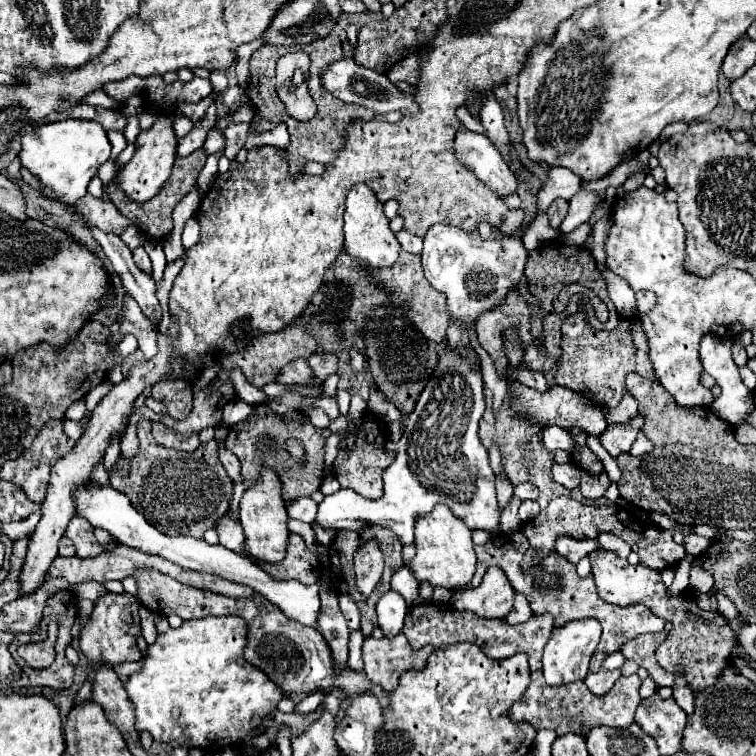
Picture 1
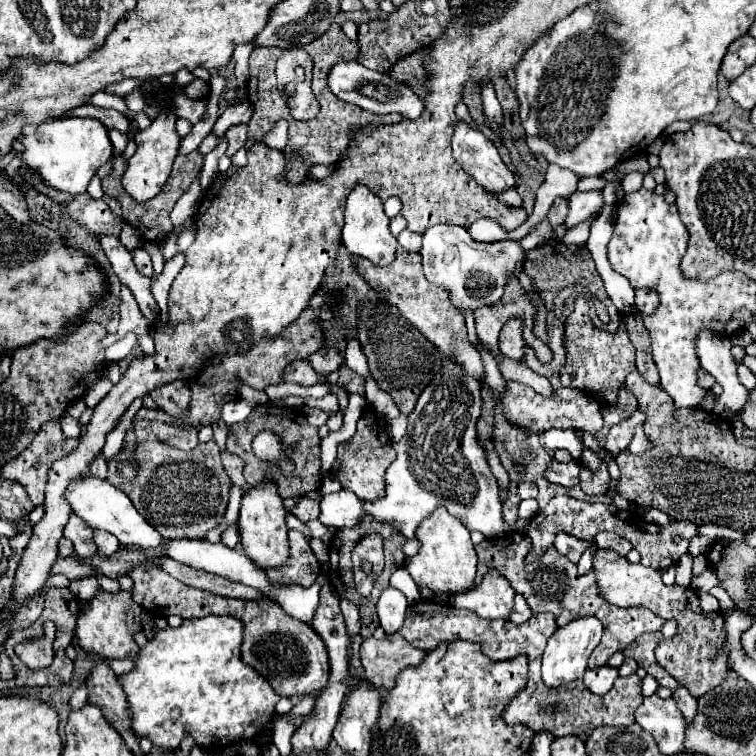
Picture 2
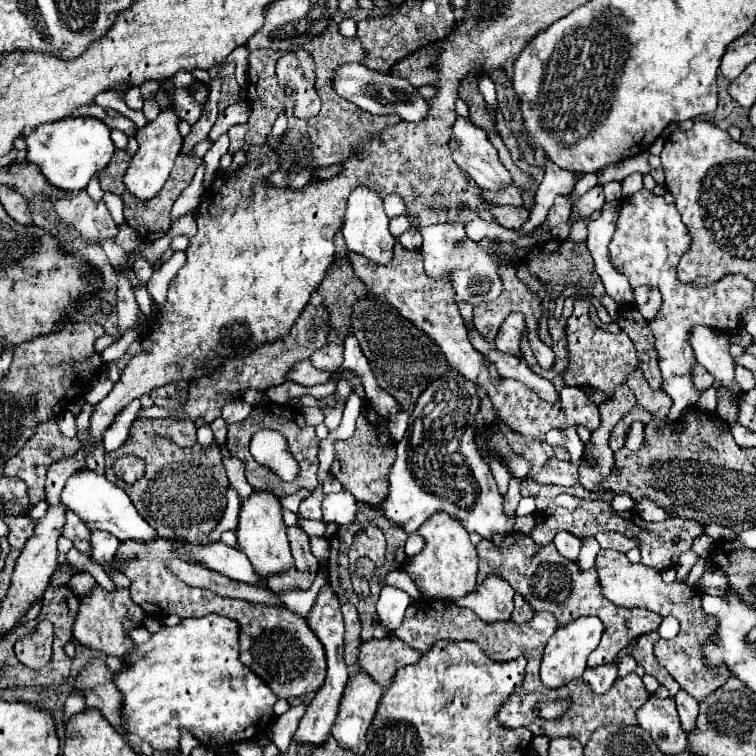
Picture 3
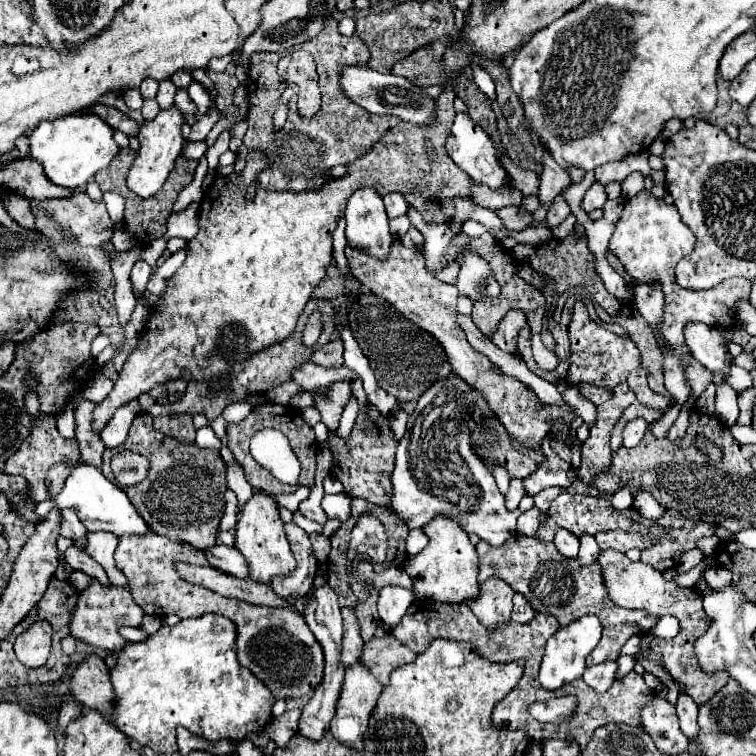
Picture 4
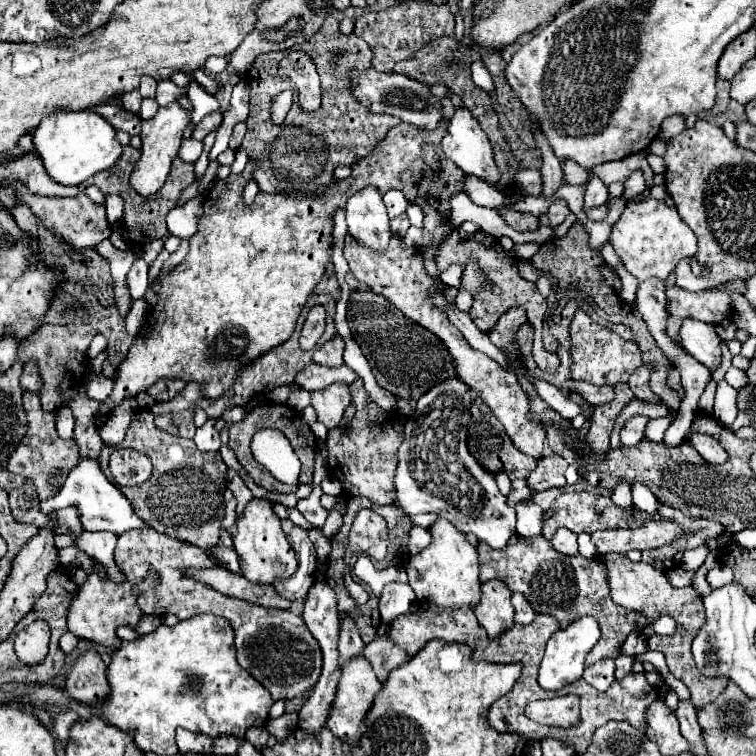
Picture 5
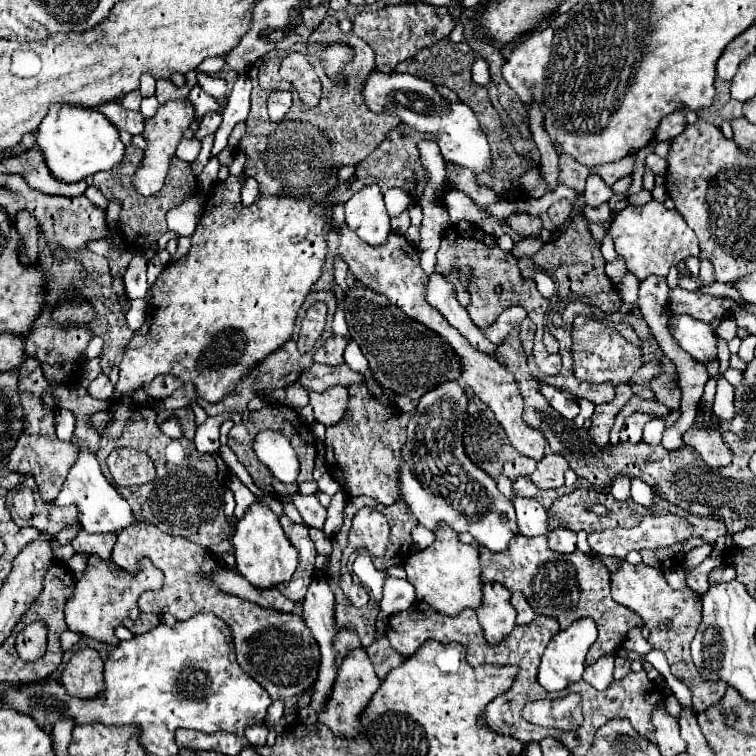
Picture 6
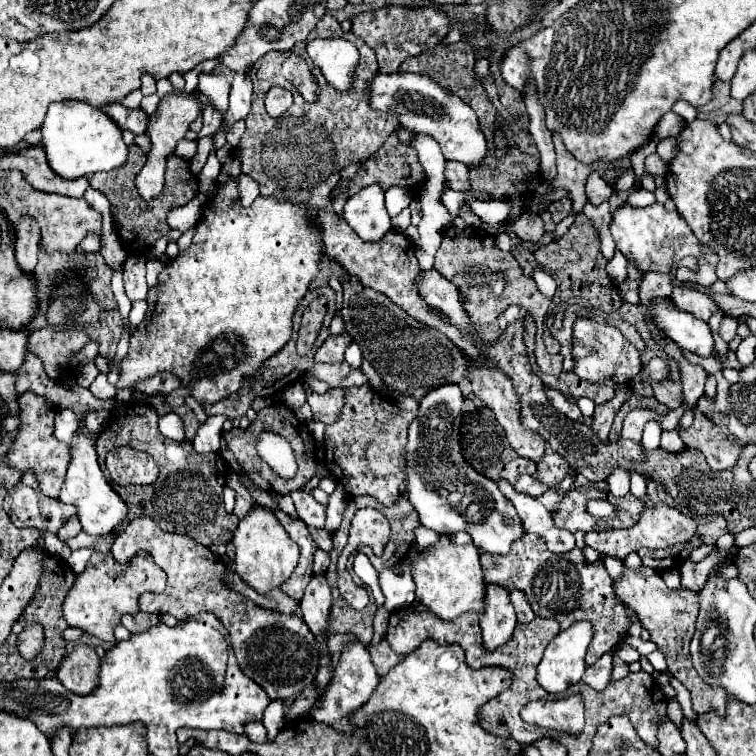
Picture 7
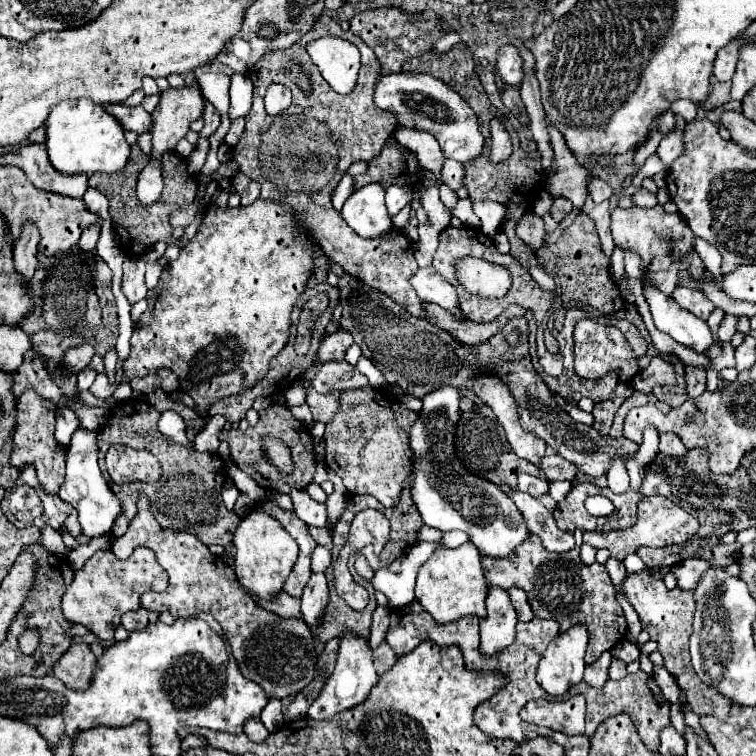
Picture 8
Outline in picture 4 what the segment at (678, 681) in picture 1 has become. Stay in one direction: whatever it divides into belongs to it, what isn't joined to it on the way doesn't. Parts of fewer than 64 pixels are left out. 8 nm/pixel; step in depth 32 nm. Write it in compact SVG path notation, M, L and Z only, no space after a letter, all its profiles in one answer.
M678 694L676 710L678 710L678 718L680 718L682 732L692 740L694 734L698 734L698 724L696 724L698 704L688 694Z

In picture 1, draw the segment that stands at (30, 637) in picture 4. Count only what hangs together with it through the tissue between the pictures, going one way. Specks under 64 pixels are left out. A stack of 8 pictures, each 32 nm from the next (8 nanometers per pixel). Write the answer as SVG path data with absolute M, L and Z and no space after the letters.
M50 622L50 626L48 626L48 638L42 640L42 642L20 646L18 648L18 654L26 660L28 666L46 668L56 658L56 650L54 650L56 640L58 640L58 624L56 622Z

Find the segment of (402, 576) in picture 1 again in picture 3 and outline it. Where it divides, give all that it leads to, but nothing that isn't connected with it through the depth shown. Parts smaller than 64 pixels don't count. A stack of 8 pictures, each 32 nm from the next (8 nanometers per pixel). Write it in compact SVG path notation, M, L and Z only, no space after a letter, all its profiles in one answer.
M396 569L391 571L386 578L386 583L390 586L396 586L400 590L406 590L406 594L412 598L412 602L416 602L420 598L420 592L418 592L414 580L404 570Z

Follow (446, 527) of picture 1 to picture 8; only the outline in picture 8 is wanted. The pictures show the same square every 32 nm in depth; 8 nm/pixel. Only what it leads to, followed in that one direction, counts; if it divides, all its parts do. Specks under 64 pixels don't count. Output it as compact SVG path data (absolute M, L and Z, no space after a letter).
M468 542L458 548L438 546L432 556L418 568L416 576L416 600L430 612L436 622L454 622L466 614L476 614L480 618L486 616L486 578L482 574L478 550Z

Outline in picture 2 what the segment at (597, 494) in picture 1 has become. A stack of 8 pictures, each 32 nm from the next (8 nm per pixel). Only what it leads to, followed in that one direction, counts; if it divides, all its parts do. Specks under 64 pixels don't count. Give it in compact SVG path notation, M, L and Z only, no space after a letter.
M602 462L600 470L596 470L594 474L590 474L590 470L586 470L586 466L580 466L582 470L582 478L580 478L580 488L586 496L600 496L608 492L608 482L610 482L610 474L606 470L606 462Z

